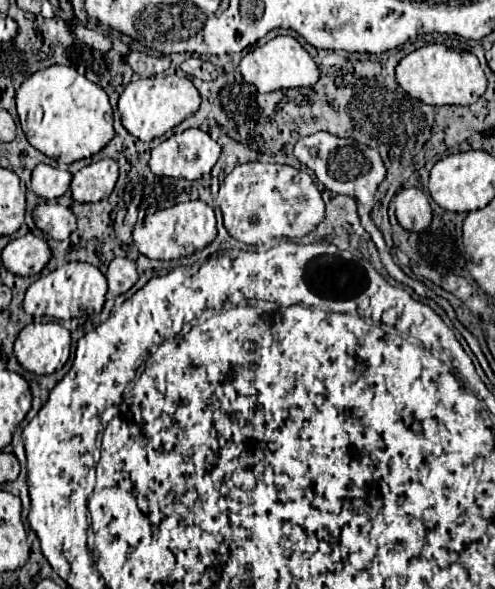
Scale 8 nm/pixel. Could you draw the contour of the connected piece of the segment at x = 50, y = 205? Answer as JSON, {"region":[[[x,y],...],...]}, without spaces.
{"region":[[[43,202],[33,210],[33,220],[37,228],[53,240],[65,240],[77,228],[75,214],[71,208],[59,202]]]}

